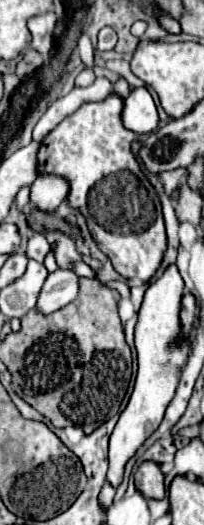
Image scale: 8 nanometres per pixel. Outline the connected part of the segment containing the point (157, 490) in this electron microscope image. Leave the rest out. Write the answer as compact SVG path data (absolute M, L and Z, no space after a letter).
M143 462L143 464L139 464L139 468L135 472L135 486L147 498L161 500L165 496L163 480L165 480L165 476L163 476L159 464L155 464L155 462Z

